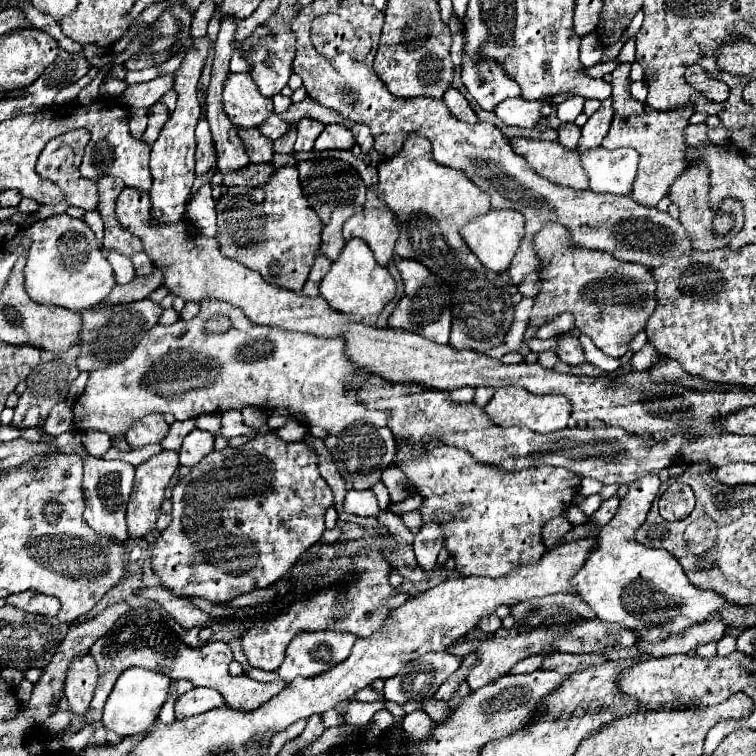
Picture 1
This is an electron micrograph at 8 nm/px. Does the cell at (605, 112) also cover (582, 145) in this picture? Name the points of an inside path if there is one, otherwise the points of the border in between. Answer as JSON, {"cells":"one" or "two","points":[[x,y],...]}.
{"cells":"one","points":[[588,136]]}

